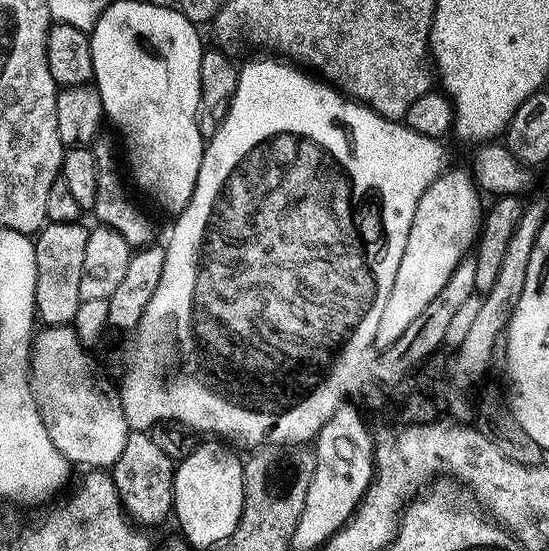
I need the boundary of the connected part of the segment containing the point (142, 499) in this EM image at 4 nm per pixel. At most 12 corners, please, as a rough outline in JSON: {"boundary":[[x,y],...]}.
{"boundary":[[128,432],[109,472],[132,522],[175,508],[176,462],[150,432]]}

